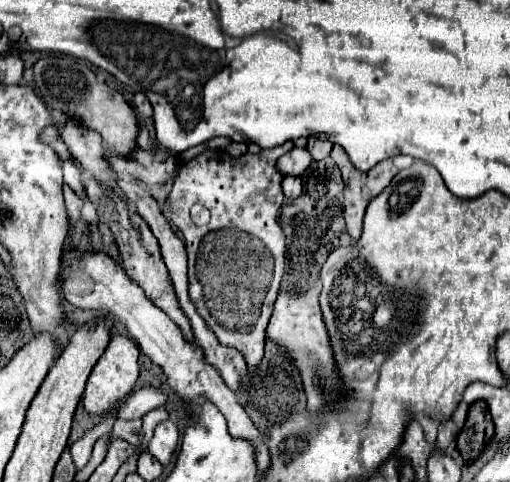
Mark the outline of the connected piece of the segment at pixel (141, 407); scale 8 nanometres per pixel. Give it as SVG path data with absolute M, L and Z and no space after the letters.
M144 386L140 390L134 390L124 404L120 406L118 416L122 420L134 420L134 418L142 418L146 412L150 412L152 408L156 408L156 404L166 404L168 394L162 388L152 388L152 386Z

